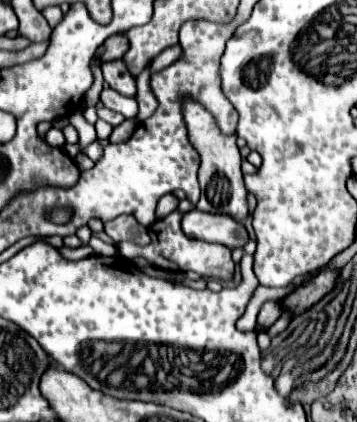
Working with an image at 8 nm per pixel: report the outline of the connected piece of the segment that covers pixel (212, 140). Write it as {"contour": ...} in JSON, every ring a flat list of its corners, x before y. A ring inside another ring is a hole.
{"contour":[[184,97,182,99,182,115,184,115,184,123,188,127,188,139,194,145,194,149,200,155,200,201,196,205,196,209,200,211,208,211,208,213,228,213,232,217,238,217,236,221,242,221,248,215,248,207,246,207,246,187,242,181,242,171,240,171,240,151,236,145,236,133,234,135,226,135,220,131,214,115,200,105,198,101,194,101,192,97]]}

